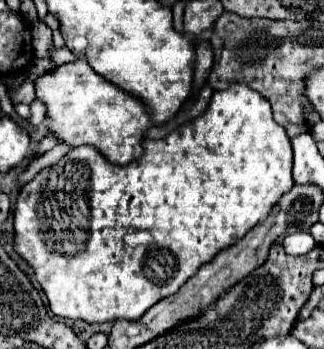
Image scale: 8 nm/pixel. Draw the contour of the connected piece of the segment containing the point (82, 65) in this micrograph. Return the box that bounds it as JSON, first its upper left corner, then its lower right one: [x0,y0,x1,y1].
[35,59,151,165]

